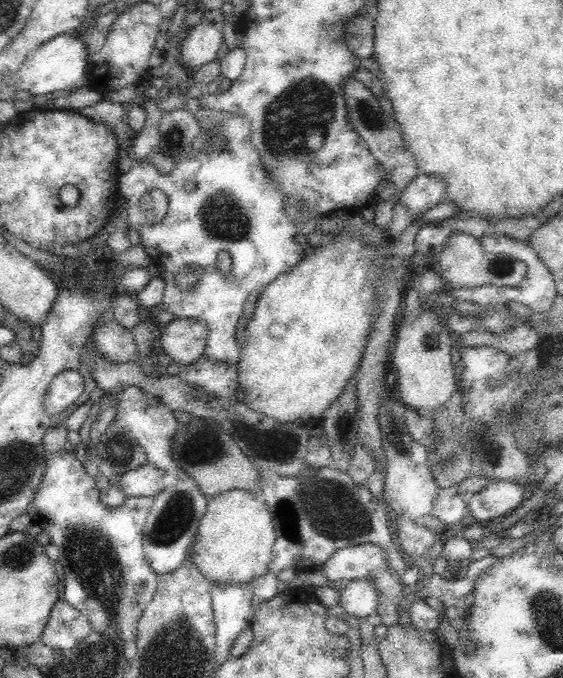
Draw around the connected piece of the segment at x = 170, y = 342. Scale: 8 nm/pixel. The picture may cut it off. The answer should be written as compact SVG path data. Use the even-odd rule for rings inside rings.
M175 318L172 322L160 327L159 338L162 350L176 364L187 365L196 362L204 355L207 326L192 318Z

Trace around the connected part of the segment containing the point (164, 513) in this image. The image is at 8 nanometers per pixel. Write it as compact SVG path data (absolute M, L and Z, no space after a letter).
M192 478L174 481L169 488L153 498L143 528L143 552L150 568L163 575L175 571L186 559L187 550L193 545L201 518L209 499L200 491Z

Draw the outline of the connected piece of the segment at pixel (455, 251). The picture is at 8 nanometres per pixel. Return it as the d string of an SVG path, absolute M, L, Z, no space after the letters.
M454 231L441 251L440 261L435 266L436 271L450 288L478 288L486 284L517 287L527 271L524 261L512 259L506 253L488 254L480 242L481 239L473 235Z

